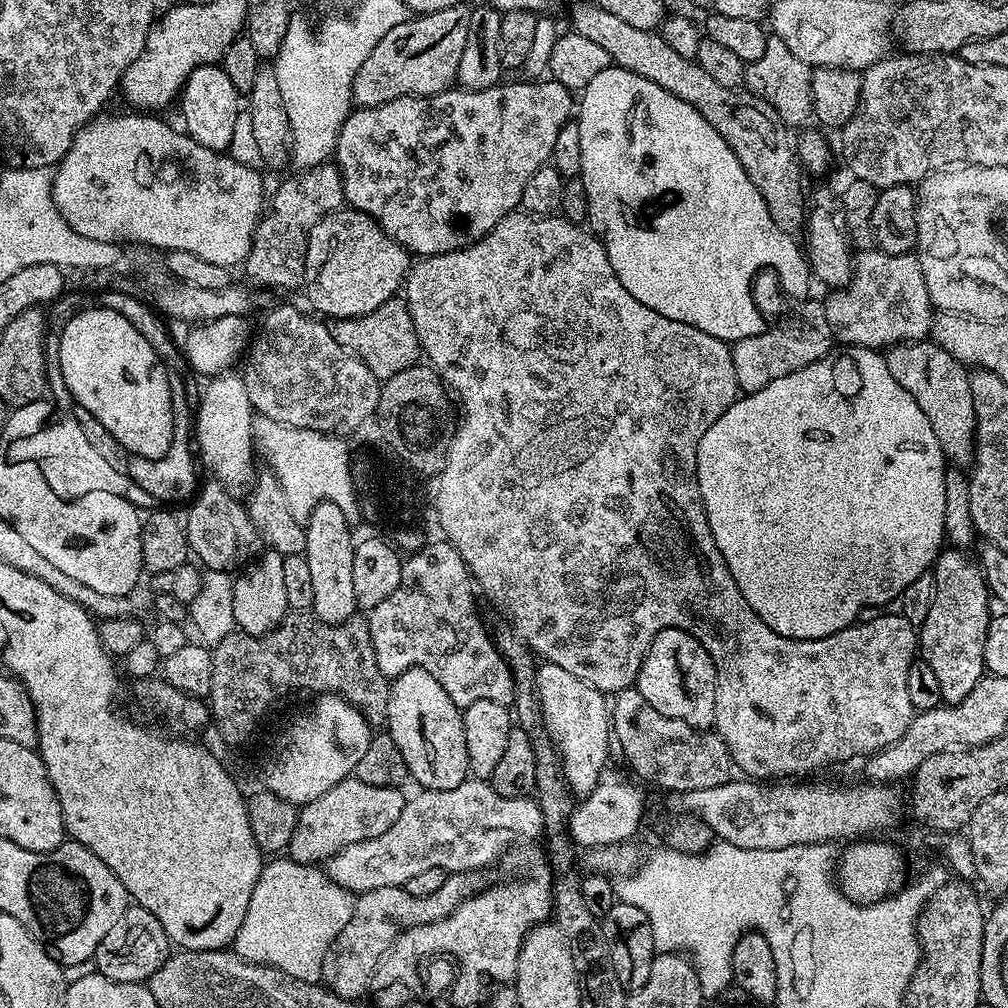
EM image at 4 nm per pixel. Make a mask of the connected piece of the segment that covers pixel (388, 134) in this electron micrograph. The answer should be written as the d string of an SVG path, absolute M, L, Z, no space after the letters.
M541 78L535 82L523 83L507 84L507 82L501 82L495 84L493 88L487 88L481 92L475 92L472 88L456 86L449 91L439 92L433 96L403 96L373 108L357 107L349 112L336 139L336 151L334 153L334 163L340 169L345 201L351 207L366 213L370 218L374 218L387 236L397 240L409 254L416 258L446 254L459 248L466 248L475 240L481 240L487 232L494 230L494 226L498 226L498 222L502 218L506 218L511 212L520 208L522 189L525 188L526 182L530 182L534 170L545 167L551 161L554 141L558 139L558 130L562 130L562 126L566 126L574 116L573 93L566 86L558 83L557 80Z

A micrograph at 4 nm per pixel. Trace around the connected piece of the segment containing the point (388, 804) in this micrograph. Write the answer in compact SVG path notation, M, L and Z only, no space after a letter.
M349 778L330 786L326 794L314 798L314 802L303 805L296 813L294 834L290 838L286 852L300 864L319 865L334 854L354 846L354 842L366 842L378 838L378 834L390 830L404 809L405 793L400 788L386 786L366 786L366 782Z

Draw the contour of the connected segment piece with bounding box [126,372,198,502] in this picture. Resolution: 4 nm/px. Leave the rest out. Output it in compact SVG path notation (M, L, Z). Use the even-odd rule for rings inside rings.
M178 372L168 375L171 390L172 430L175 438L170 442L170 450L159 460L146 459L141 456L129 457L127 477L150 497L162 502L180 502L191 499L198 488L196 484L196 456L194 444L190 436L190 411L192 405L188 400L188 392L183 378ZM189 410L189 412L188 412ZM188 436L188 440L186 439Z

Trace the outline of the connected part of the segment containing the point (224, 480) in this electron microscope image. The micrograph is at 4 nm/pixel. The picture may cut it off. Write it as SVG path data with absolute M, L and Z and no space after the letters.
M217 374L207 381L200 409L194 412L194 444L199 459L213 472L215 479L233 494L244 494L251 489L258 468L252 465L252 403L246 394L246 386L239 375Z

